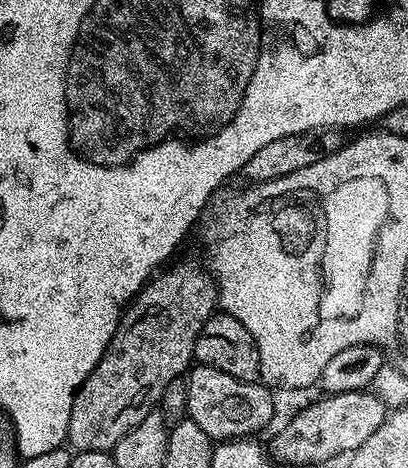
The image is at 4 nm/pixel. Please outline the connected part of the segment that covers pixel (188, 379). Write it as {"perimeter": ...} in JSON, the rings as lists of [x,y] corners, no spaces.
{"perimeter":[[[194,364],[185,377],[185,386],[188,420],[199,423],[214,442],[252,438],[273,417],[274,394],[257,381],[240,381],[231,375],[223,375],[223,371],[215,371],[215,367]]]}

